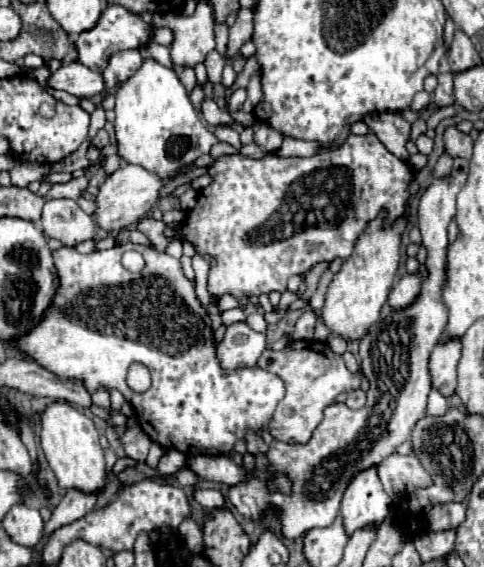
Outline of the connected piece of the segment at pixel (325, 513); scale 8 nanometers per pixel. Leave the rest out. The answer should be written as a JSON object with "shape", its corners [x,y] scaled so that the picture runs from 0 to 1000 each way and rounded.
{"shape":[[[938,280],[934,305],[926,312],[897,316],[893,326],[868,347],[864,365],[864,400],[872,407],[872,429],[884,439],[880,474],[884,492],[872,499],[872,513],[855,538],[831,549],[810,549],[785,577],[764,577],[764,584],[744,598],[744,630],[752,658],[764,672],[760,711],[727,725],[711,711],[686,711],[669,721],[665,746],[649,757],[645,771],[628,785],[562,778],[550,799],[558,834],[587,834],[603,845],[603,869],[554,866],[554,848],[529,838],[529,806],[521,799],[504,802],[504,827],[512,827],[512,848],[504,855],[479,855],[471,862],[475,887],[525,922],[545,912],[550,898],[574,898],[583,944],[591,951],[612,951],[636,933],[678,929],[702,905],[702,884],[719,848],[769,820],[785,820],[793,806],[818,799],[818,788],[847,774],[851,750],[880,732],[880,704],[888,693],[884,633],[901,605],[909,601],[926,545],[917,541],[909,517],[917,503],[921,478],[921,436],[926,414],[921,400],[942,379],[942,344],[959,330],[967,312],[967,284]]]}

